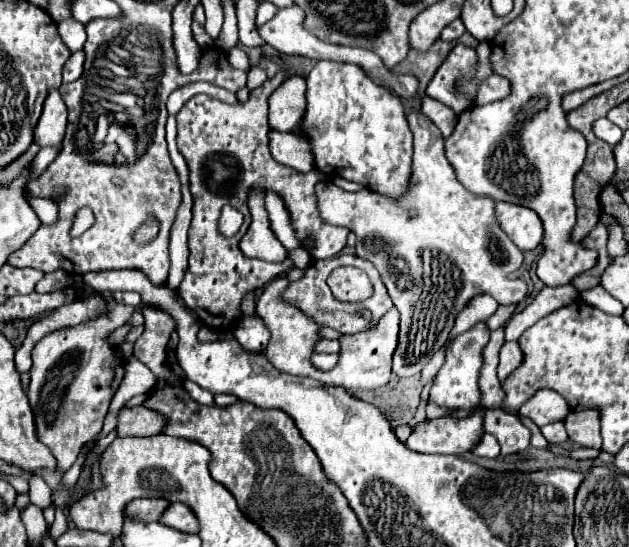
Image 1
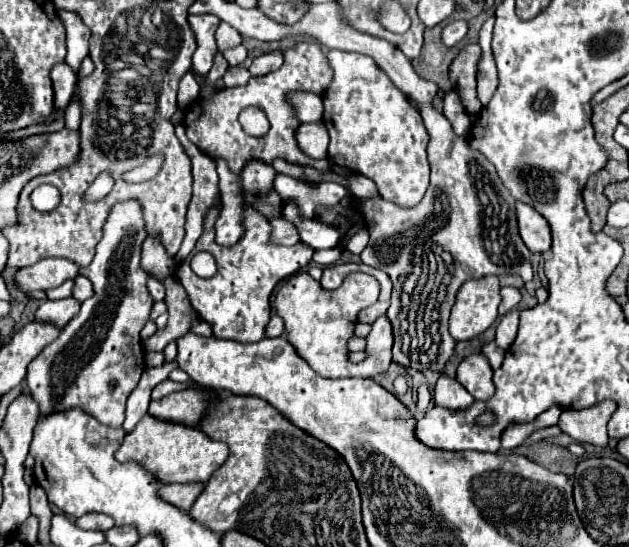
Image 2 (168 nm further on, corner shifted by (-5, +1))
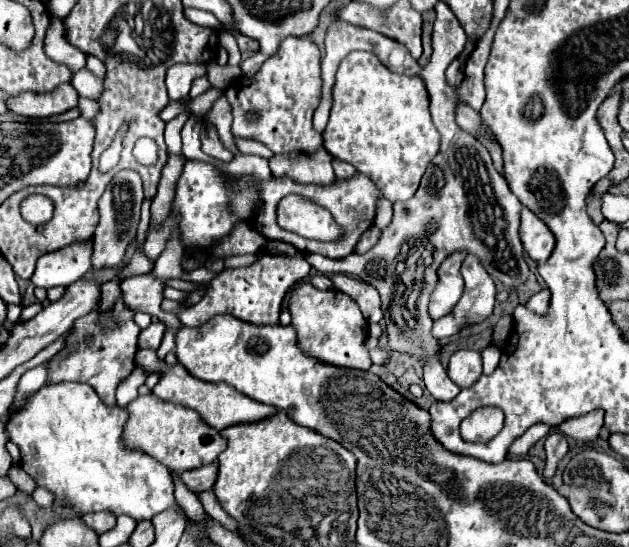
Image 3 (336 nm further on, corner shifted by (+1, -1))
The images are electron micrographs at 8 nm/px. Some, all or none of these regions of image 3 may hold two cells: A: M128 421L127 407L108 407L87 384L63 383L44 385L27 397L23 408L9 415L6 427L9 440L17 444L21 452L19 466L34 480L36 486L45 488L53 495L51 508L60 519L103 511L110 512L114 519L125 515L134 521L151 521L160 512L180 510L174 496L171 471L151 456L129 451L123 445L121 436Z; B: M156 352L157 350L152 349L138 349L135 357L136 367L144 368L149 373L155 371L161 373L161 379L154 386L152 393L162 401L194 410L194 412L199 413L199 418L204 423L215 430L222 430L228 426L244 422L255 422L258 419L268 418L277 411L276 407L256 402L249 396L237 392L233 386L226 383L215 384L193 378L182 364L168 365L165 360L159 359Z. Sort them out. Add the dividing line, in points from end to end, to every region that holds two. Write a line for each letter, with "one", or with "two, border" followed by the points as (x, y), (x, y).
A: one
B: one

